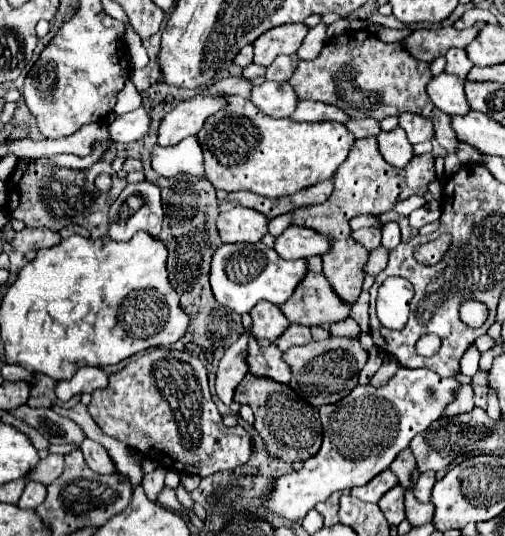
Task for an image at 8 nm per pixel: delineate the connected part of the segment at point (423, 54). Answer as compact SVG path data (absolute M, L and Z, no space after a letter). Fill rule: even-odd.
M443 27L443 29L419 29L413 31L407 39L399 41L405 45L411 57L431 63L433 59L445 55L449 47L465 49L473 39L477 37L477 29L469 27L463 31L457 31L455 27Z

